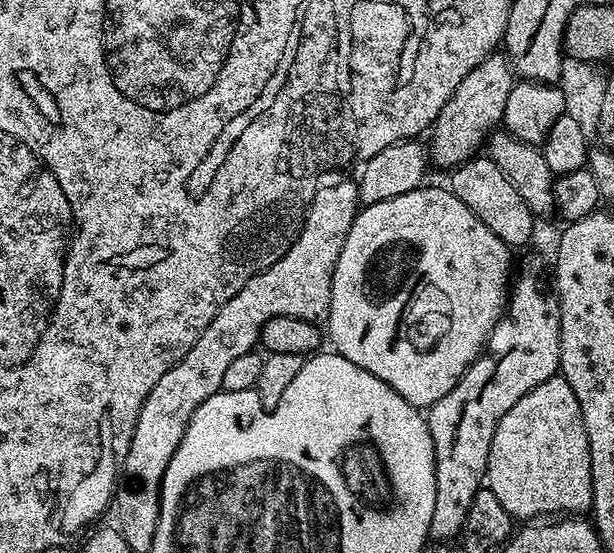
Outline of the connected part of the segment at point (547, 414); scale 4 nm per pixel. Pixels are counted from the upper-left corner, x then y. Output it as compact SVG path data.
M556 373L549 377L549 381L537 385L537 389L521 397L521 401L517 401L517 405L513 405L513 409L501 417L501 425L497 425L497 433L493 433L493 445L489 449L485 486L497 496L497 501L501 501L501 506L515 521L535 521L540 517L579 517L590 512L593 481L589 437L585 433L581 405L577 405L577 393L569 389L569 381L565 381L562 373Z

